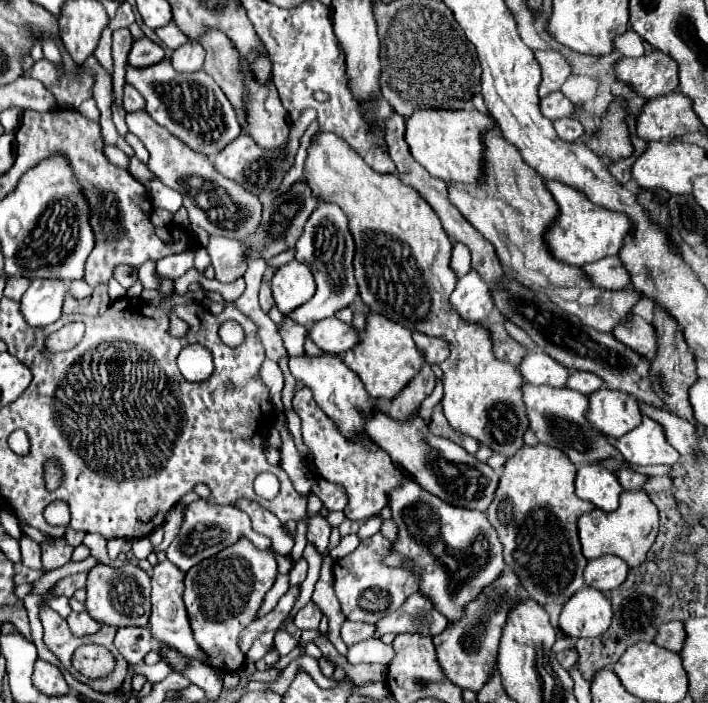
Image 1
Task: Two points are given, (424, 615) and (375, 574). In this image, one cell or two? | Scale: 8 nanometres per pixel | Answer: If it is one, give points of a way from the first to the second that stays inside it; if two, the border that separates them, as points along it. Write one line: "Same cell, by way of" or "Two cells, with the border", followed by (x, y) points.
Two cells, with the border (374, 625), (387, 615), (398, 611), (411, 595), (418, 592)

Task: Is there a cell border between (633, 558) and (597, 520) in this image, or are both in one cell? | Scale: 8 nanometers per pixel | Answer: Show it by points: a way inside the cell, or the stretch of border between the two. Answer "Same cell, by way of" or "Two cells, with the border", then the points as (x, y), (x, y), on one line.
Same cell, by way of (632, 559), (604, 523)

